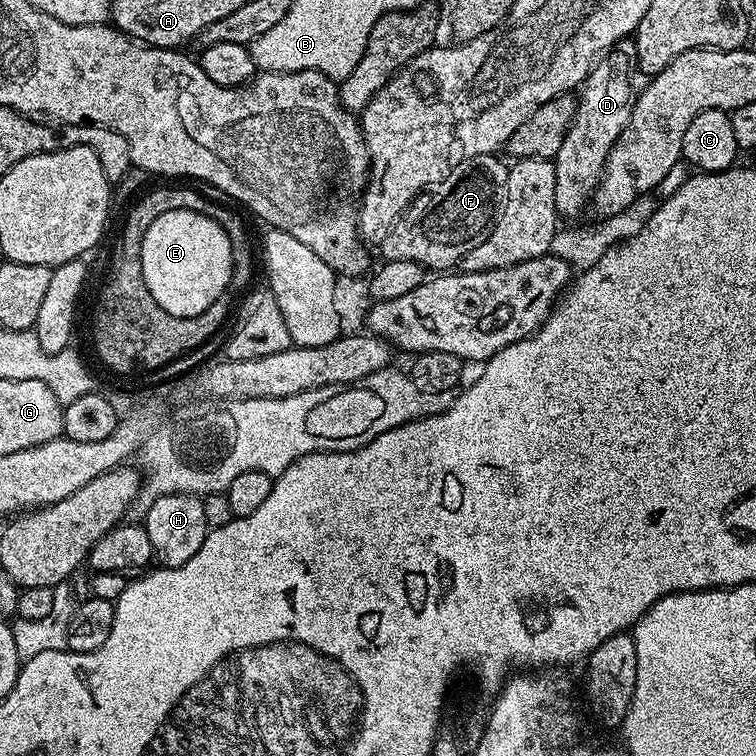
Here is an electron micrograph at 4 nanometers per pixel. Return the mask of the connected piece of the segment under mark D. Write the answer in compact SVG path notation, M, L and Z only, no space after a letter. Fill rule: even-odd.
M629 38L619 40L610 51L605 52L592 67L592 73L584 79L578 92L572 125L554 157L554 206L557 217L576 216L583 208L589 207L610 150L614 142L618 142L622 130L626 130L626 122L630 122L634 103L632 72L636 71L636 42Z

